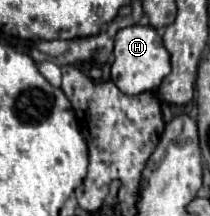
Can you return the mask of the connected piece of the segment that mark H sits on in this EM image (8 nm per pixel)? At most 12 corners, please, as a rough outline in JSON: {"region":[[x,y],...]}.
{"region":[[153,26],[115,36],[111,80],[125,94],[159,92],[171,56]]}

